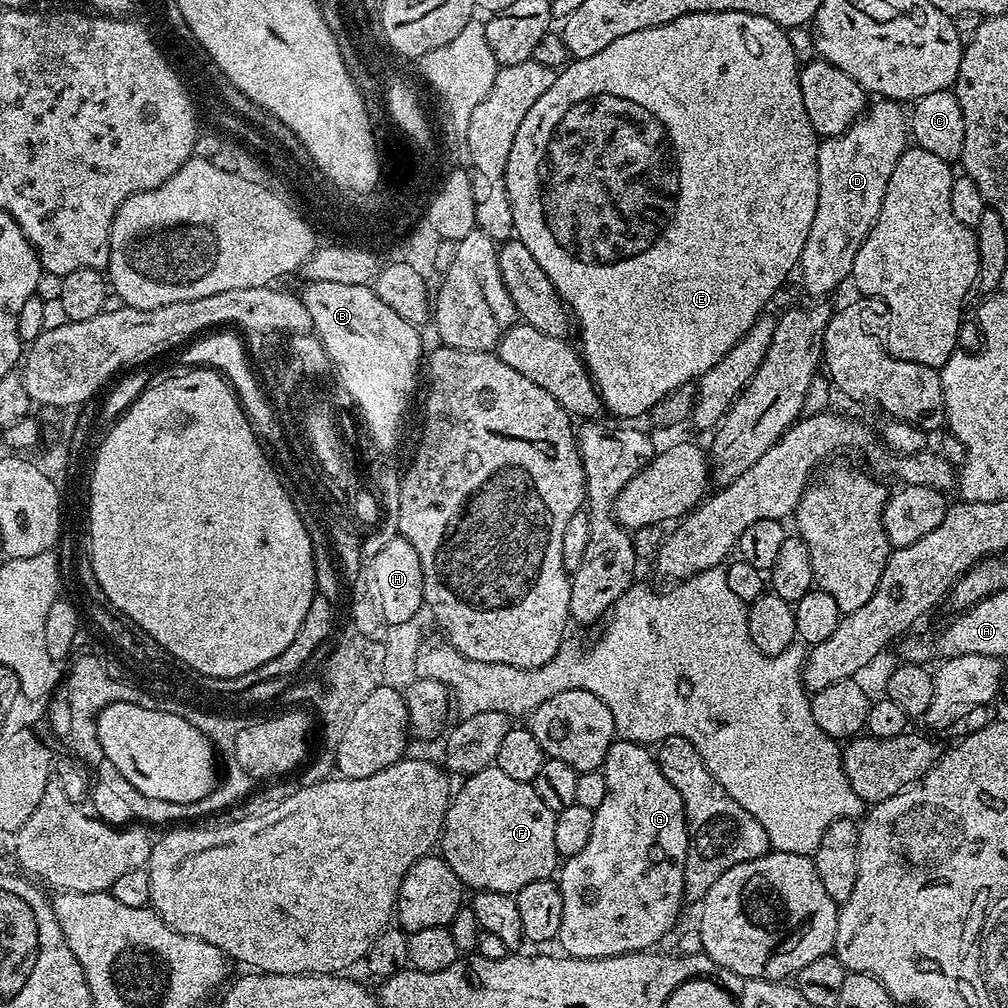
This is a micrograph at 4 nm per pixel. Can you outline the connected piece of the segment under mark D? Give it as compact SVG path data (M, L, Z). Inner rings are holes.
M880 98L875 103L873 108L871 105L860 119L853 122L851 128L837 136L821 139L816 149L818 210L814 210L814 222L810 226L810 234L806 234L806 246L802 246L802 254L798 257L798 276L800 272L800 280L812 298L824 298L827 292L834 291L843 280L851 277L854 258L882 210L890 174L894 174L898 158L910 144L910 124L905 109L903 112L900 109L903 107L895 100Z

